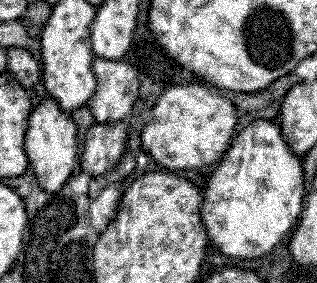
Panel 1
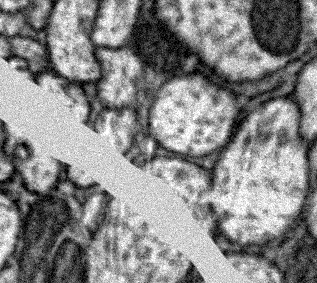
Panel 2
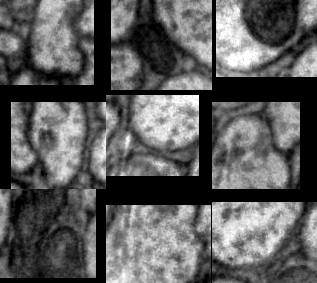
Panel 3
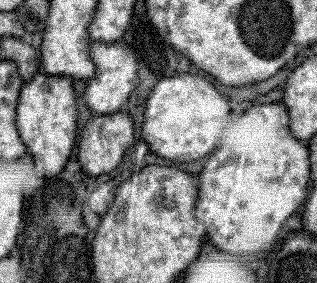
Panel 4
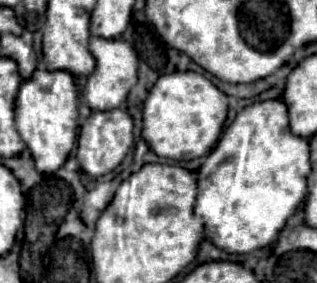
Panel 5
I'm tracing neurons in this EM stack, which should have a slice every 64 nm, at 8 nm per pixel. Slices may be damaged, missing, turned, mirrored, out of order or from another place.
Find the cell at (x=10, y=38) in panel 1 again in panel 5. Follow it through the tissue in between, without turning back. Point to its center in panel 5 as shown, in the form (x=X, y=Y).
(x=0, y=21)

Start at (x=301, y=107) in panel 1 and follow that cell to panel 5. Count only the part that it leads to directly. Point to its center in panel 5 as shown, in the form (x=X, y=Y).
(x=312, y=94)

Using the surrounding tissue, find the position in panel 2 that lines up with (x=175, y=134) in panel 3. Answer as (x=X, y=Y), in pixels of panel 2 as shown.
(x=194, y=141)

